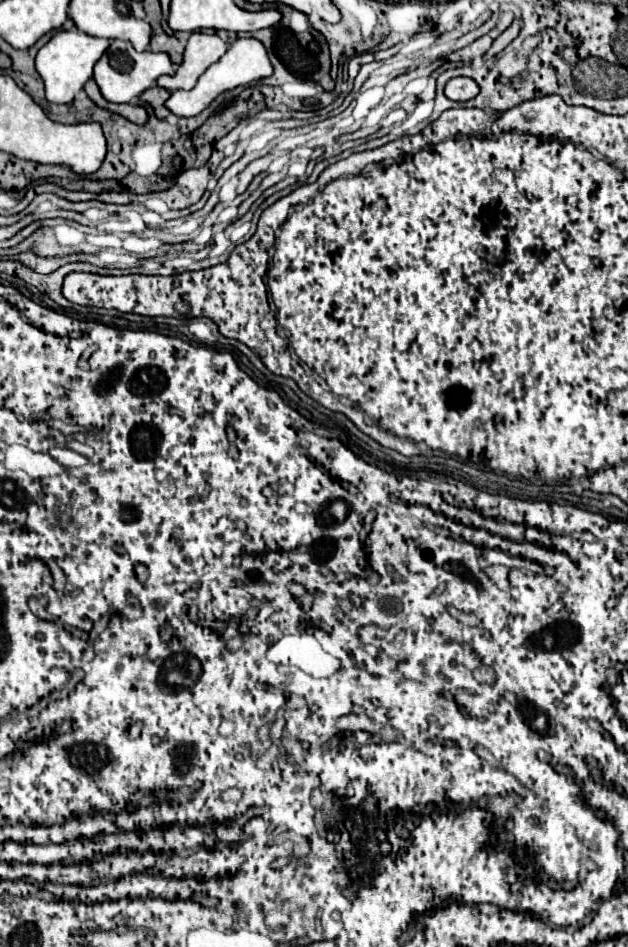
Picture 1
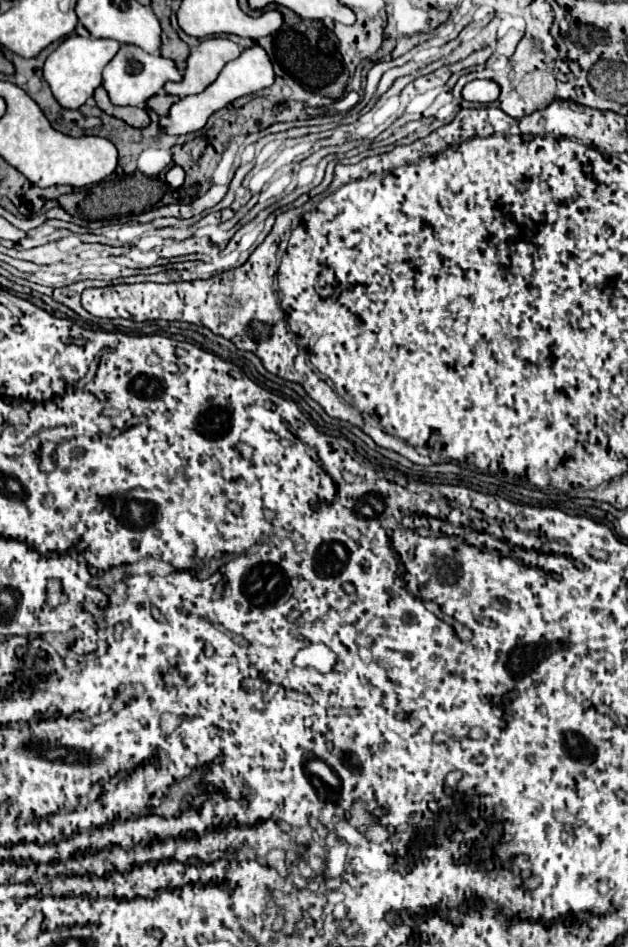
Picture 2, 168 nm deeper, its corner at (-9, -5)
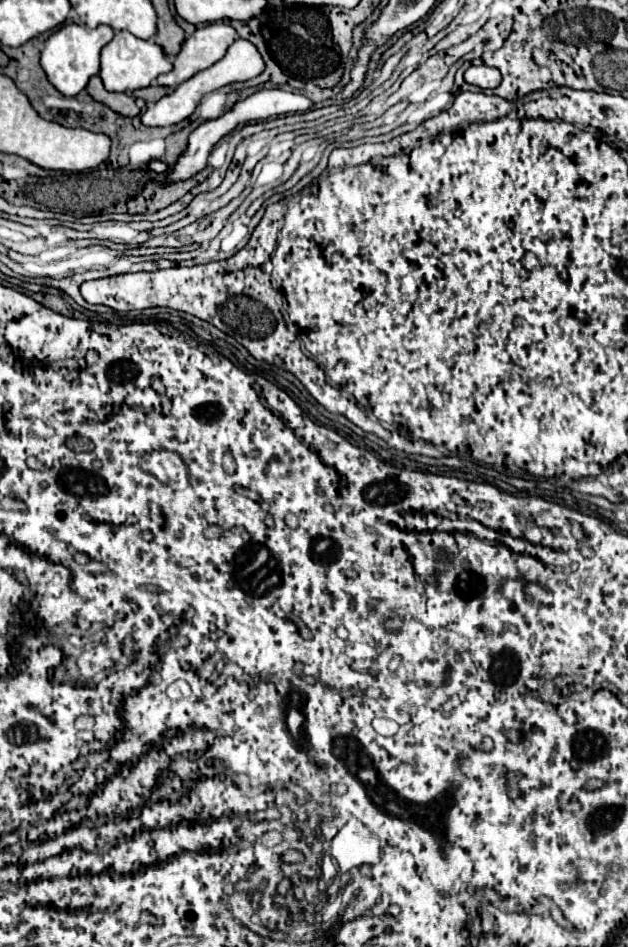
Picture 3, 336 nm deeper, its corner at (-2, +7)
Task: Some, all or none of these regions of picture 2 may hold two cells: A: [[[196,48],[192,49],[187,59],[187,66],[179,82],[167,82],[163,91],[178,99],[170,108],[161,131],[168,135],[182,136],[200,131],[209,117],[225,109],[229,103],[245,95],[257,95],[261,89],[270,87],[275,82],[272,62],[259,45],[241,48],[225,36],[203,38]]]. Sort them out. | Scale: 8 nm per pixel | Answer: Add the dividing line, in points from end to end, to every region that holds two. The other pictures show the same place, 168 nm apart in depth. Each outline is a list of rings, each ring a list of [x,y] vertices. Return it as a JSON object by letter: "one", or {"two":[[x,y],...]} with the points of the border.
{"A":{"two":[[243,48],[203,91],[178,99]]}}

